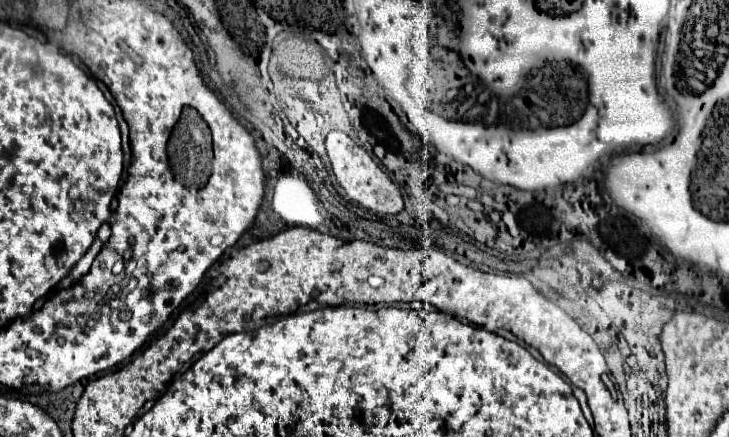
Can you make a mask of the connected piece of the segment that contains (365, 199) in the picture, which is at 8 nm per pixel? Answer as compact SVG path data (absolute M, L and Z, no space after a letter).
M332 131L326 137L326 151L328 151L328 157L332 161L332 169L334 169L338 183L362 207L372 209L376 213L384 213L384 215L394 215L394 213L400 213L404 209L402 195L400 195L398 187L392 183L392 179L374 163L374 159L366 153L366 149L356 145L346 133Z

